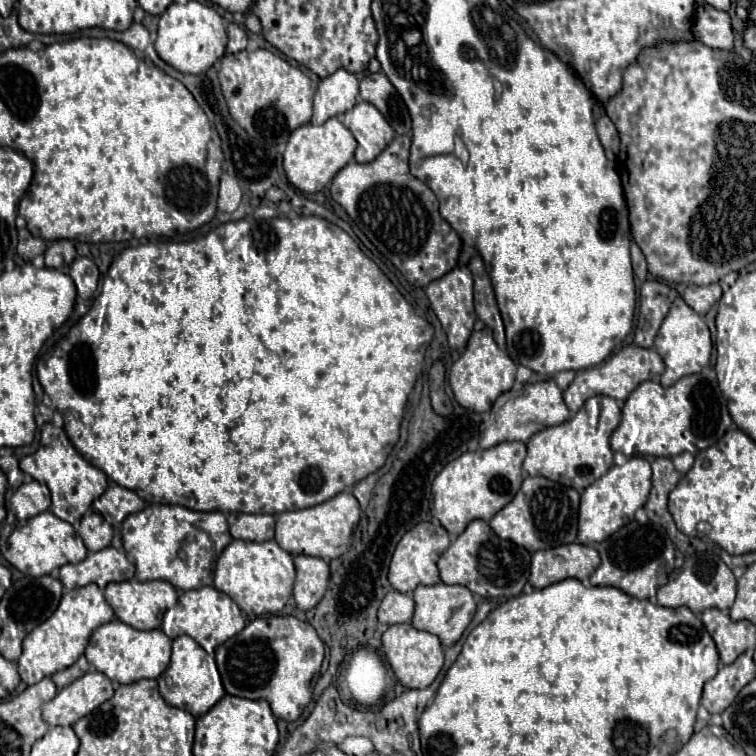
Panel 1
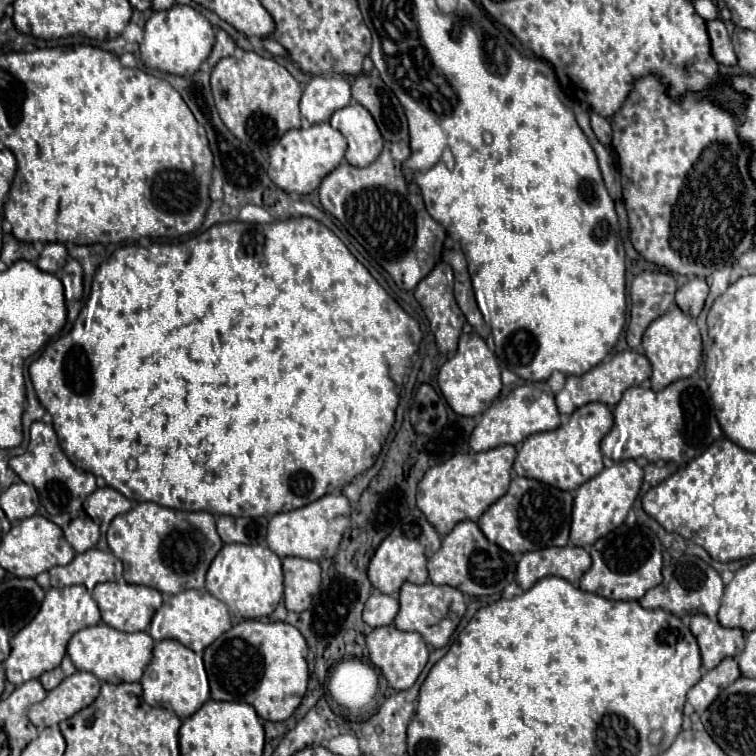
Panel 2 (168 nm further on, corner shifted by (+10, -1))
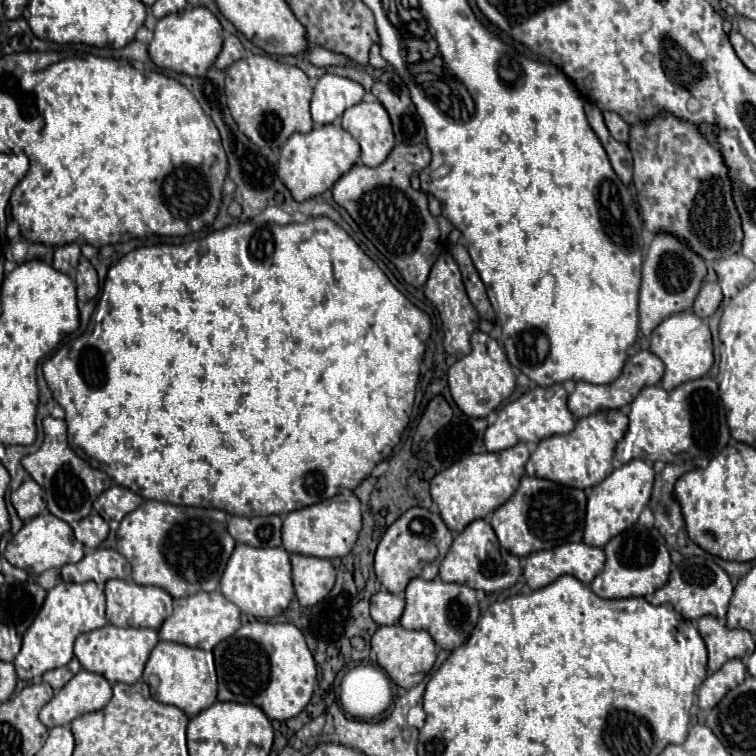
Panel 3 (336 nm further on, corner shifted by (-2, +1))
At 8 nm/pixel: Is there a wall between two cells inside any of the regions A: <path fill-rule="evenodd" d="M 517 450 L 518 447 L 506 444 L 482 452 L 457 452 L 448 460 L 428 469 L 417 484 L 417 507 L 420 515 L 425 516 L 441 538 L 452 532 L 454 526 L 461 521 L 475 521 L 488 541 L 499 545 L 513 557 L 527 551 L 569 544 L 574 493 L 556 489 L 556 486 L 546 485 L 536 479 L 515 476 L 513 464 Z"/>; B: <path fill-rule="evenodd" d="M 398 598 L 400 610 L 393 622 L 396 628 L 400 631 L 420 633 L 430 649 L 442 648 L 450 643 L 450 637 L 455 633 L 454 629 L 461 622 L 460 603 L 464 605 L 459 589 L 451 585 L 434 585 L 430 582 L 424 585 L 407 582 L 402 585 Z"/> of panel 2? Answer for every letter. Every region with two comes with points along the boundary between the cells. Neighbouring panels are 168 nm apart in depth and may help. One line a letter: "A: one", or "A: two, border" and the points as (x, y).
A: two, border (514, 475), (510, 479), (505, 493), (479, 517), (477, 522)
B: one

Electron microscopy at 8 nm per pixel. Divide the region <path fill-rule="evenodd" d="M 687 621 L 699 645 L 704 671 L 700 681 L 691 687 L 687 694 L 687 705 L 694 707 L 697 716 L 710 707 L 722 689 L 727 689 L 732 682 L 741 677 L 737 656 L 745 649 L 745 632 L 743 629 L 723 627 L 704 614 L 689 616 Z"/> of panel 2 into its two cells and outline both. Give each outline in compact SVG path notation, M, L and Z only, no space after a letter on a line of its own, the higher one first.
M704 614L689 616L687 621L699 645L703 671L714 669L728 657L737 658L744 651L743 629L723 627Z
M728 657L714 669L705 670L700 681L688 691L688 707L694 707L696 716L701 714L710 707L722 689L727 689L739 677L741 671L735 657Z

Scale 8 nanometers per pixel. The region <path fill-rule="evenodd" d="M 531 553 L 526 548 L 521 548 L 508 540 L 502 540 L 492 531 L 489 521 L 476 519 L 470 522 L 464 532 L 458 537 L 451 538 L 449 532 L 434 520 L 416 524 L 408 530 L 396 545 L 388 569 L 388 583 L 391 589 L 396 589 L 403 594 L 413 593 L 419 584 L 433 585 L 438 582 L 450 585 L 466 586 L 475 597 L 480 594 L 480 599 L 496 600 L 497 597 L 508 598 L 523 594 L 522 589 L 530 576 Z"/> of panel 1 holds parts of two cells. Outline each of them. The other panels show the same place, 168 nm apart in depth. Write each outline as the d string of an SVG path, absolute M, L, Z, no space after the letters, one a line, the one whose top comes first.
M476 519L470 522L464 532L458 537L452 538L450 547L441 554L437 567L441 582L450 585L466 586L473 592L475 597L480 594L480 599L496 600L497 597L506 596L508 598L523 594L522 589L528 582L530 576L531 553L526 548L521 548L508 540L502 540L492 531L489 521Z
M434 520L420 522L408 530L396 545L389 564L387 578L391 589L396 589L403 594L412 594L419 584L438 584L441 579L437 562L441 554L450 547L451 541L449 532Z

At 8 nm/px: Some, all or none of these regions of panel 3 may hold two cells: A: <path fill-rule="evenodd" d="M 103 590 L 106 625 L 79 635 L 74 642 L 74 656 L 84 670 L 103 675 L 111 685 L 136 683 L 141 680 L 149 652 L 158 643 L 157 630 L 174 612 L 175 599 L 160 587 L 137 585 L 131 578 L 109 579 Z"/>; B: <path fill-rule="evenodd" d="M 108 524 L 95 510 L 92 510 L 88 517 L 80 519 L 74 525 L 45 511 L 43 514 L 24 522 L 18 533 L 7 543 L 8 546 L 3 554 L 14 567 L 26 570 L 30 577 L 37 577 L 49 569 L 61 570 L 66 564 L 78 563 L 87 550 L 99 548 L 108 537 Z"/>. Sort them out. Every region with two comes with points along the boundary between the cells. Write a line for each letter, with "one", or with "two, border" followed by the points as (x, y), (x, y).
A: two, border (107, 622), (120, 627), (139, 626), (156, 630)
B: two, border (72, 525), (73, 535), (87, 549)

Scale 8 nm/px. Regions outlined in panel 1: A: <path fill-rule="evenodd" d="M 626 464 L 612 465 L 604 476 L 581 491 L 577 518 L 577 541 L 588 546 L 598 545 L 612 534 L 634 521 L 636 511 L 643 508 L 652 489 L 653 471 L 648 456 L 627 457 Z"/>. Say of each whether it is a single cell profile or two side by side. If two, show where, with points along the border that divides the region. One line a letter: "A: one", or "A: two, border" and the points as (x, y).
A: one

